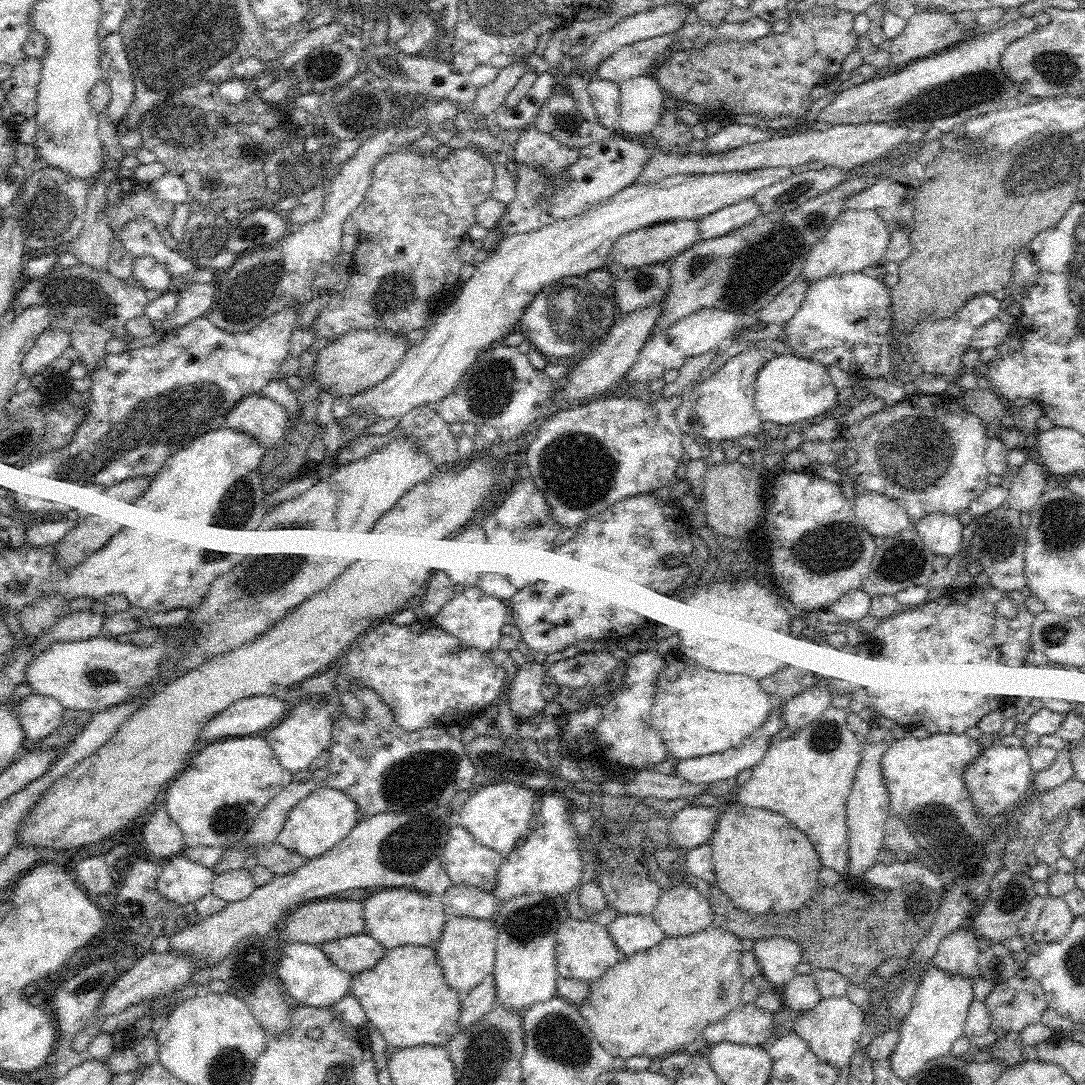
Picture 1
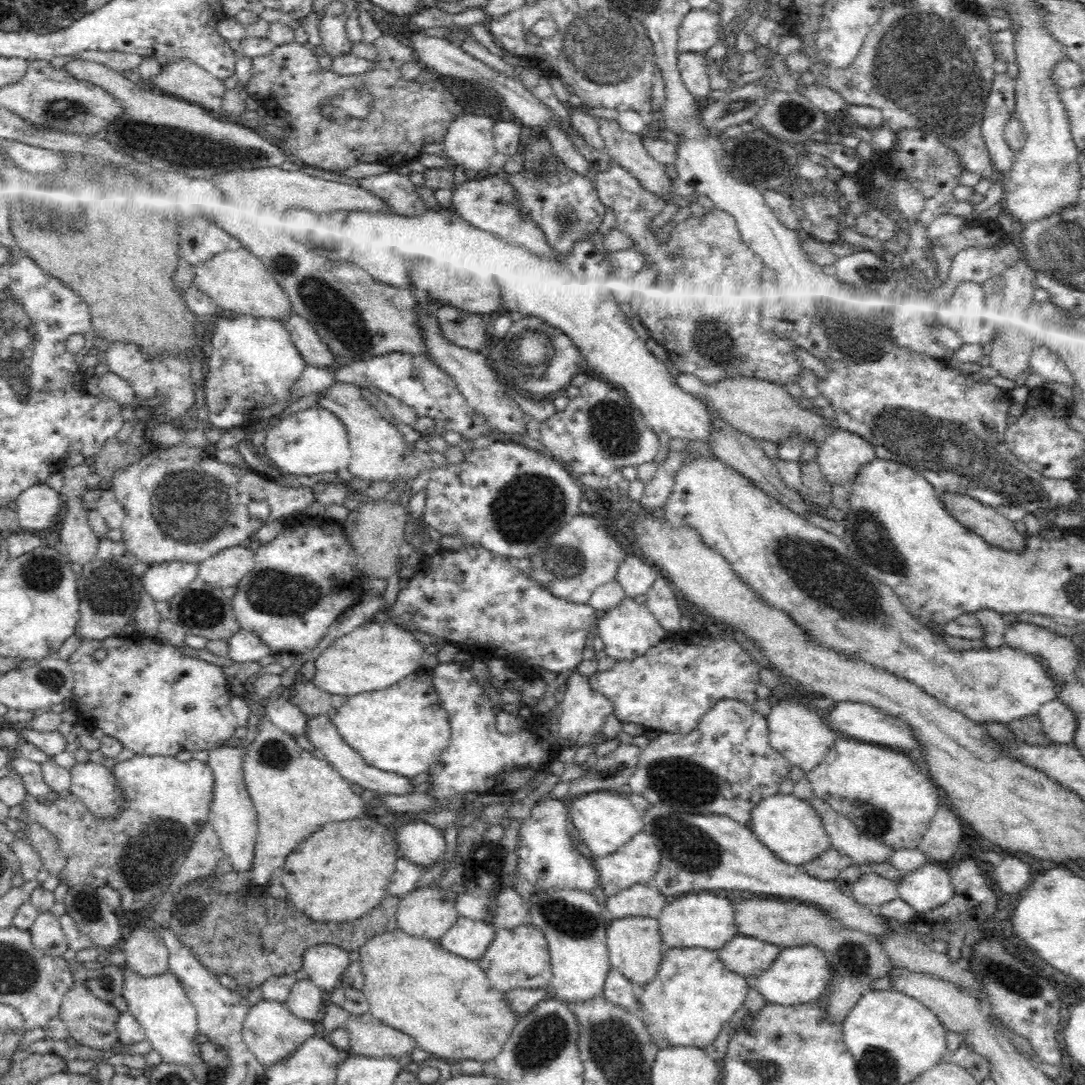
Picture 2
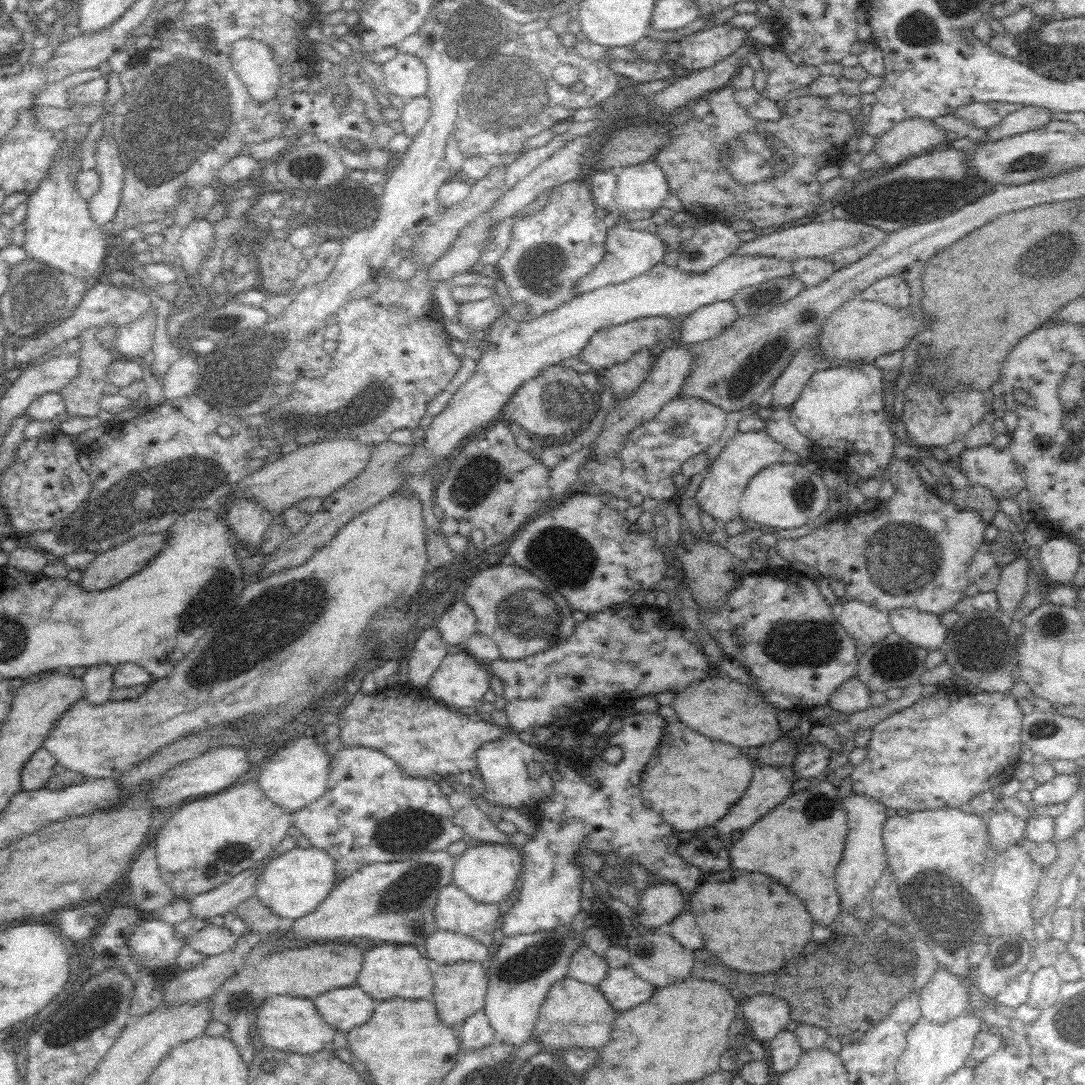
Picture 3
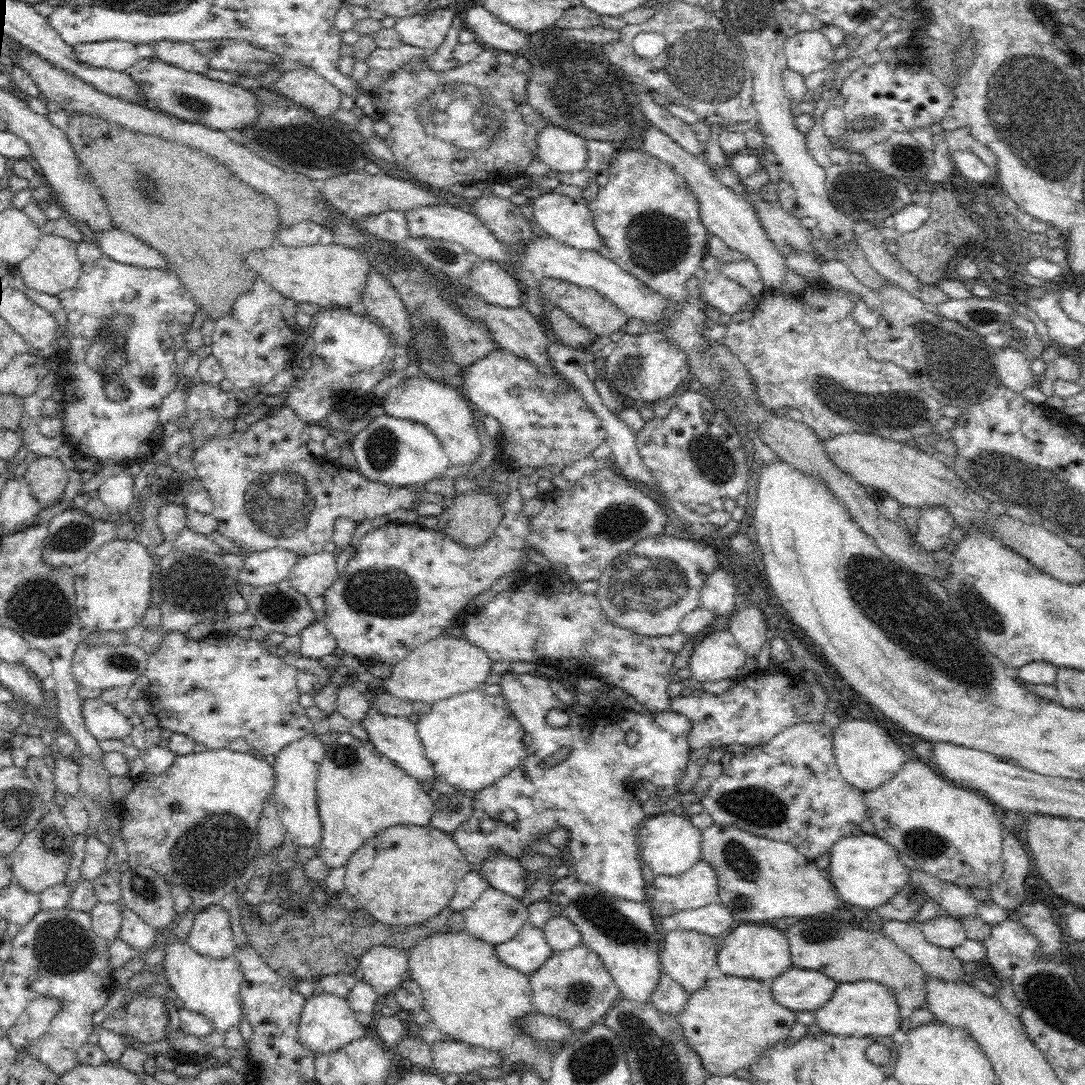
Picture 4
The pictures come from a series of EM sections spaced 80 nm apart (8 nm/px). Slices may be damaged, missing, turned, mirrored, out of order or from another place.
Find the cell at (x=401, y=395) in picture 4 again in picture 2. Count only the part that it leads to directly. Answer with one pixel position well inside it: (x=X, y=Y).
(x=379, y=453)

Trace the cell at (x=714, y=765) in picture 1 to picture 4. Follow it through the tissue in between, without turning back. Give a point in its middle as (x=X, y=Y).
(x=396, y=738)

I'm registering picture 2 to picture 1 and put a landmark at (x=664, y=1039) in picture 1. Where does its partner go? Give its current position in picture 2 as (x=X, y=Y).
(x=443, y=1043)

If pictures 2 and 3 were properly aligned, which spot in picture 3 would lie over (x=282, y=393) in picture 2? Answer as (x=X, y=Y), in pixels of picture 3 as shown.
(x=810, y=445)

